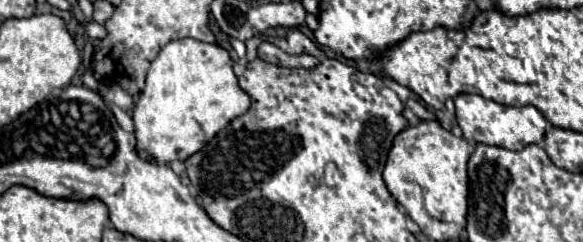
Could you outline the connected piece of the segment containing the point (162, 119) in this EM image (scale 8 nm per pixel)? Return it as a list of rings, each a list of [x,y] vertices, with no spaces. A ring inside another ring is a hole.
[[[180,38],[168,42],[150,64],[146,88],[142,90],[132,112],[140,154],[144,158],[154,158],[160,164],[168,164],[172,160],[186,160],[188,156],[204,148],[222,128],[226,128],[230,120],[242,116],[250,108],[250,96],[240,88],[232,66],[234,62],[230,58],[230,52],[218,44],[208,44],[194,38]]]

